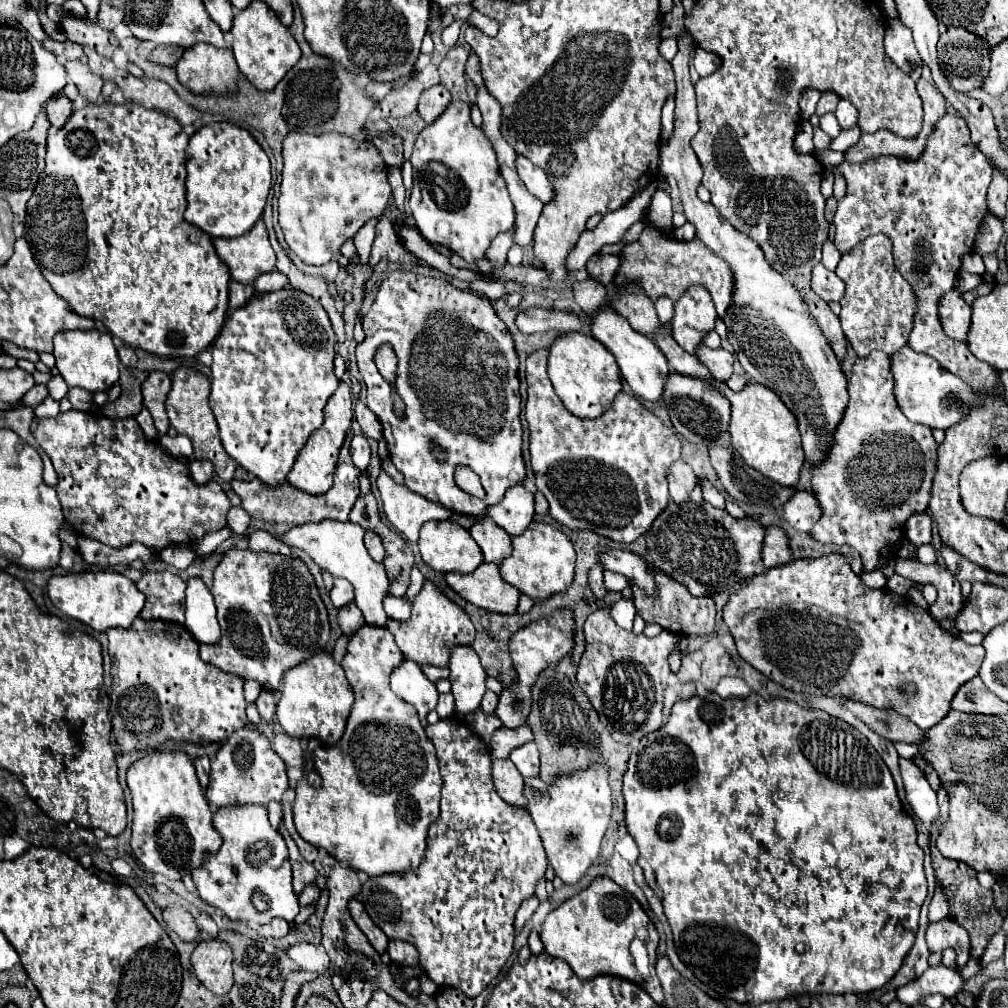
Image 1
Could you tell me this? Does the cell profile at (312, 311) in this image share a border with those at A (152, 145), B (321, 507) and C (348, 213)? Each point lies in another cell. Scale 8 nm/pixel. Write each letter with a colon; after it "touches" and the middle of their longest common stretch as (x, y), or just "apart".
A: touches (219, 332)
B: touches (266, 485)
C: apart

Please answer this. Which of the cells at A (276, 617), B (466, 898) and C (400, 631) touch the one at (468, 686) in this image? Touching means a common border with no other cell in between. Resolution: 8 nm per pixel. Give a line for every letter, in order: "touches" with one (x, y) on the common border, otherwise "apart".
A: apart
B: touches (458, 718)
C: touches (452, 649)

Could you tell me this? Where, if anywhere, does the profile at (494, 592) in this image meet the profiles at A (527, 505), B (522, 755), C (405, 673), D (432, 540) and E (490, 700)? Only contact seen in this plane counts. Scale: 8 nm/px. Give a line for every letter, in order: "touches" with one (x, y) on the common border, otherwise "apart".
A: apart
B: apart
C: apart
D: touches (465, 572)
E: apart

